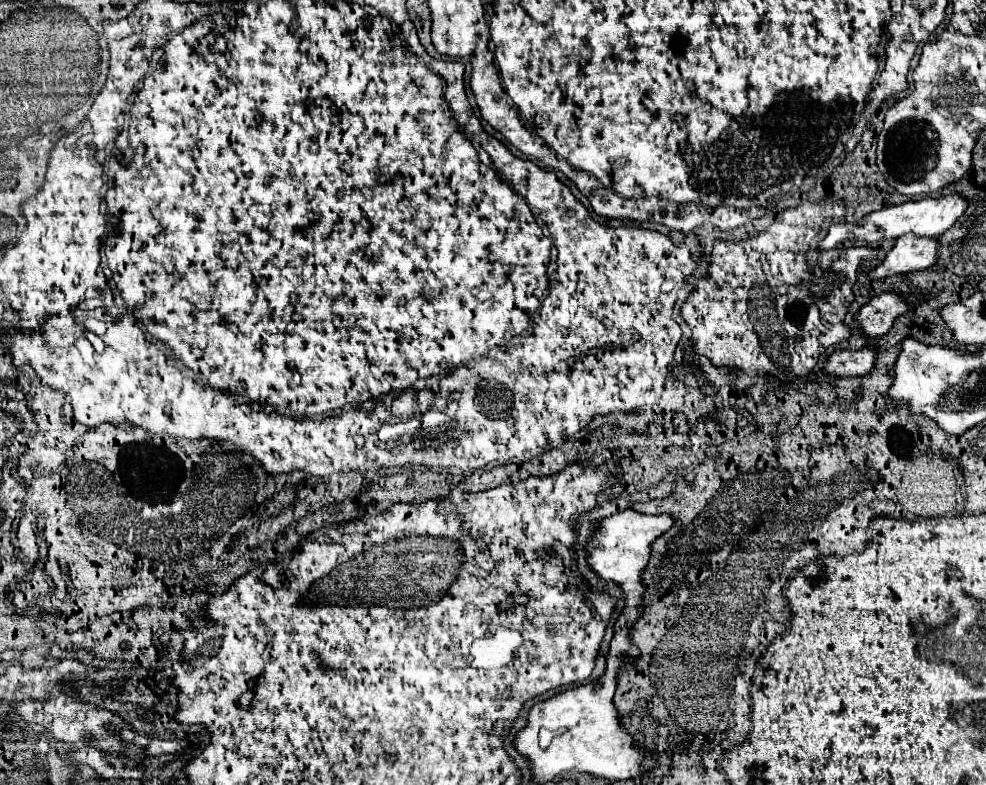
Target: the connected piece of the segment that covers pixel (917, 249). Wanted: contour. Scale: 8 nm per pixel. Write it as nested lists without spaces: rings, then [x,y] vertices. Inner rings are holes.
[[[905,235],[899,237],[885,255],[885,259],[865,271],[867,279],[885,279],[891,275],[901,275],[917,269],[927,269],[937,259],[937,239],[935,237],[917,237],[917,235]]]

